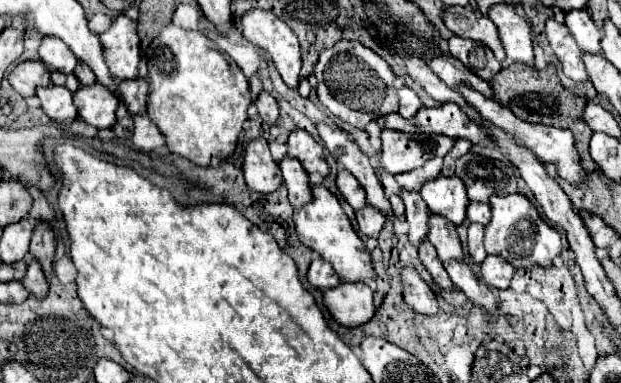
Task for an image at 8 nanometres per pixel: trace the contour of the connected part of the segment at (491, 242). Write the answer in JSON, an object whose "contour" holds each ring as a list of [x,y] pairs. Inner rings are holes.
{"contour":[[[508,194],[508,196],[492,196],[490,204],[470,202],[468,206],[468,220],[486,226],[484,246],[488,254],[504,256],[514,268],[528,268],[532,264],[538,266],[552,266],[552,260],[562,252],[560,234],[556,228],[546,224],[538,210],[524,194]],[[490,206],[492,206],[492,220],[490,220]]]}

